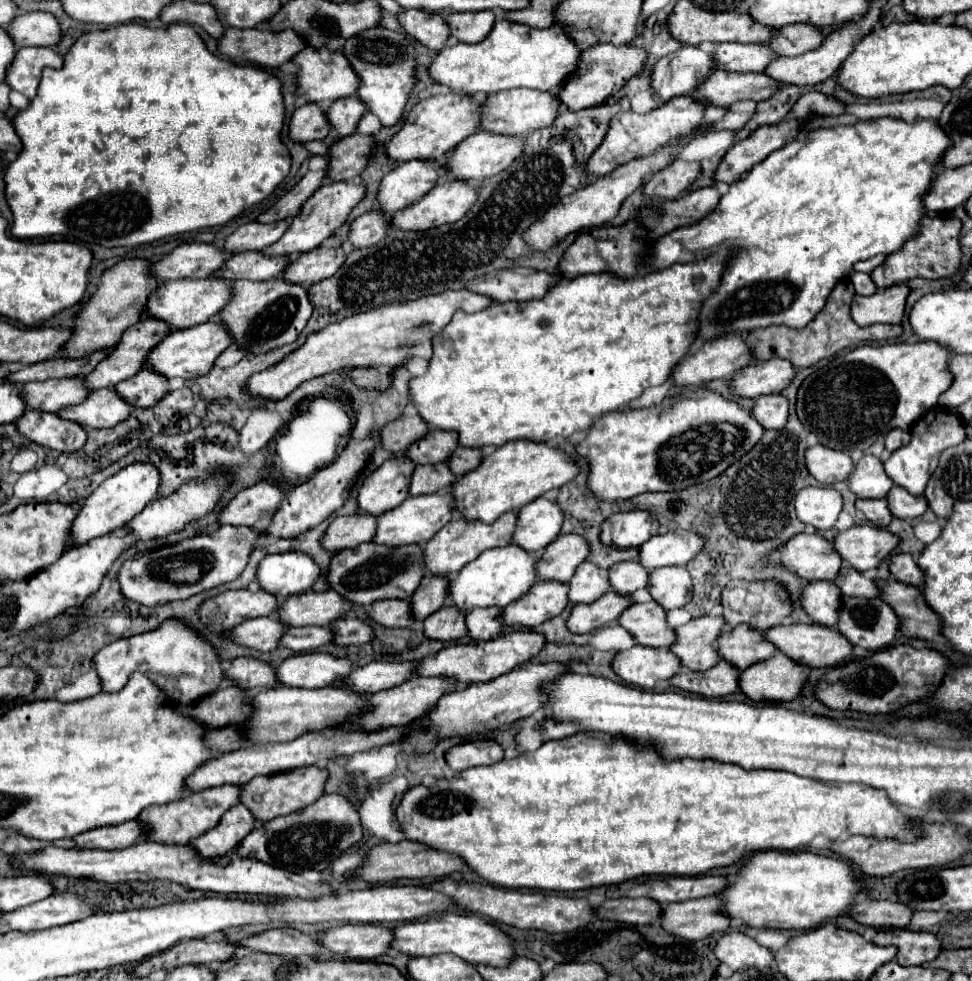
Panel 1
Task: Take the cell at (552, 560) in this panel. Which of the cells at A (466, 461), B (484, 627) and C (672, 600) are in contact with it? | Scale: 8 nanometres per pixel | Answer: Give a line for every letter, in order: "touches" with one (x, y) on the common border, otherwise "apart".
A: apart
B: apart
C: apart

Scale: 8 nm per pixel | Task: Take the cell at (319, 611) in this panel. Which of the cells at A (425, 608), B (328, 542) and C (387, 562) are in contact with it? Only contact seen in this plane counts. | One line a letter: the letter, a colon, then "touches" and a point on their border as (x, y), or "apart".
A: apart
B: apart
C: touches (340, 595)

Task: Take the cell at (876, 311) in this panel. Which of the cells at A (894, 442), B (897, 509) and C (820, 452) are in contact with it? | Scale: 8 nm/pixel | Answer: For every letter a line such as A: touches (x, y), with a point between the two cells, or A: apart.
A: apart
B: apart
C: apart

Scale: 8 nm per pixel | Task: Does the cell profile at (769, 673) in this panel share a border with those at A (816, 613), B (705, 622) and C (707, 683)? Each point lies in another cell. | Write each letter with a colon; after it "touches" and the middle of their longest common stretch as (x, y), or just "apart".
A: apart
B: apart
C: touches (738, 681)

